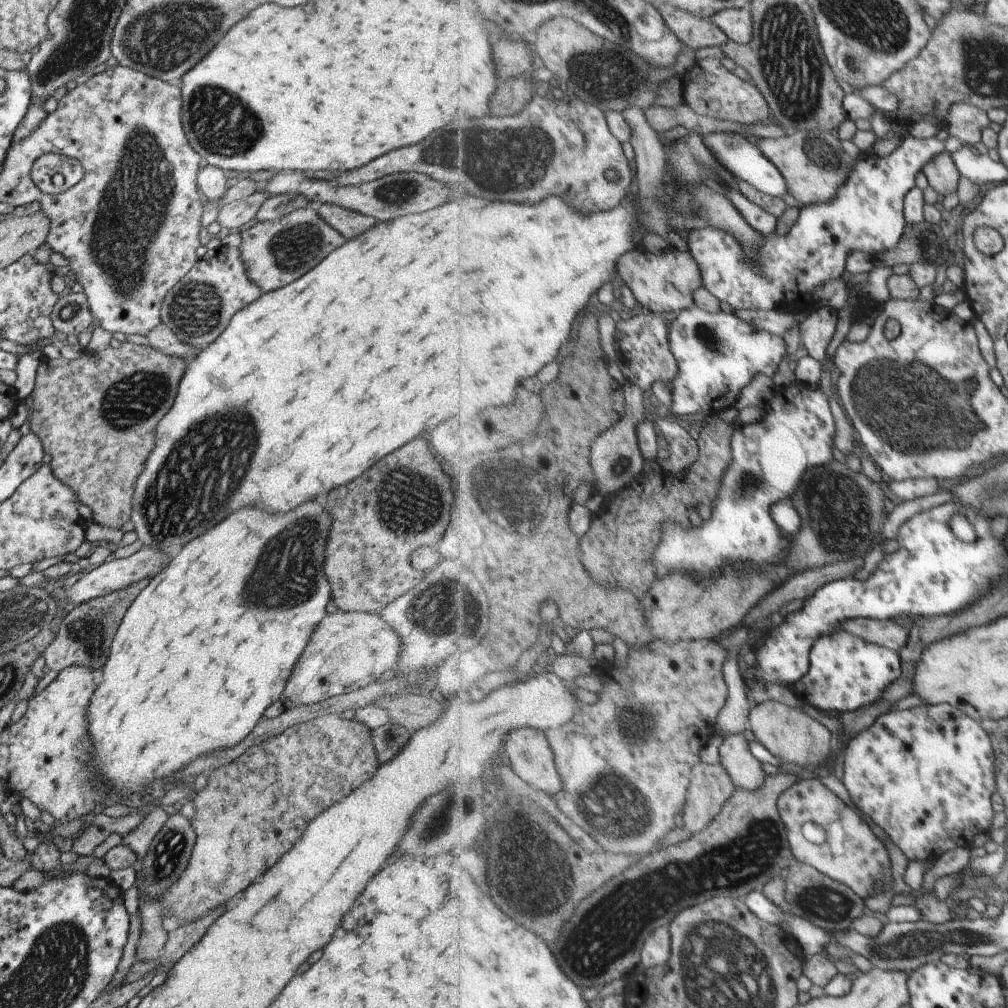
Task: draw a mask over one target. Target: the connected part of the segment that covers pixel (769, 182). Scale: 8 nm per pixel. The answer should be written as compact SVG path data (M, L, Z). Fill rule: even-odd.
M732 132L710 133L705 137L707 145L719 158L721 164L728 169L738 181L748 181L756 185L762 192L775 197L790 194L787 178L770 160L759 145L755 145L746 135Z

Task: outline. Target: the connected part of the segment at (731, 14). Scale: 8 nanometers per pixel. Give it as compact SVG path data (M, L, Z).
M747 7L720 11L712 20L724 29L728 36L740 44L748 44L755 35L754 12Z

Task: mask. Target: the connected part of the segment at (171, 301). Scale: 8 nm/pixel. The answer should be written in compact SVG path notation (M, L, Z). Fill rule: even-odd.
M221 245L208 249L183 280L168 291L161 304L160 318L184 344L202 350L224 332L236 312L261 296L260 288L248 278L238 248Z

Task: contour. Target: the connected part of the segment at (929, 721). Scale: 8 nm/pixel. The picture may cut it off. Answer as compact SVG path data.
M924 704L918 708L918 712L916 712L916 708L913 708L882 715L872 725L872 728L861 732L851 740L845 756L845 779L843 782L853 802L886 831L909 860L932 860L942 853L960 848L960 846L970 849L970 846L976 842L978 834L990 832L992 824L996 824L996 790L999 790L999 782L997 780L997 756L991 734L983 722L966 716L962 710L956 708L956 705L926 706Z

